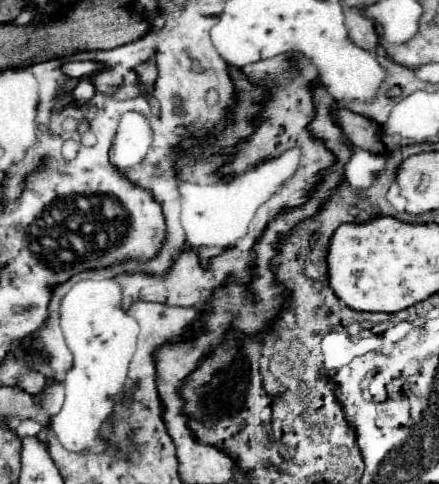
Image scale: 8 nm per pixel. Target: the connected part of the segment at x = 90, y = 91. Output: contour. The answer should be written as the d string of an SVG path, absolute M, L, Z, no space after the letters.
M82 80L76 88L74 88L74 102L76 104L84 104L86 100L90 100L94 96L94 86L90 80Z

